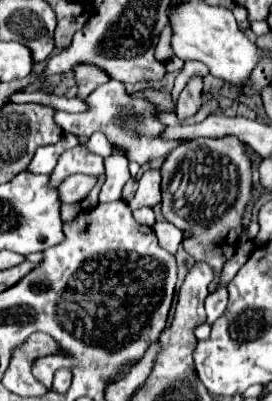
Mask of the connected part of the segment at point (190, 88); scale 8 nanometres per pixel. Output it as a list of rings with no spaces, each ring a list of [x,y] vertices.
[[[192,76],[186,88],[178,96],[178,106],[176,106],[178,118],[188,118],[196,114],[196,110],[200,108],[200,92],[202,92],[202,76]]]

